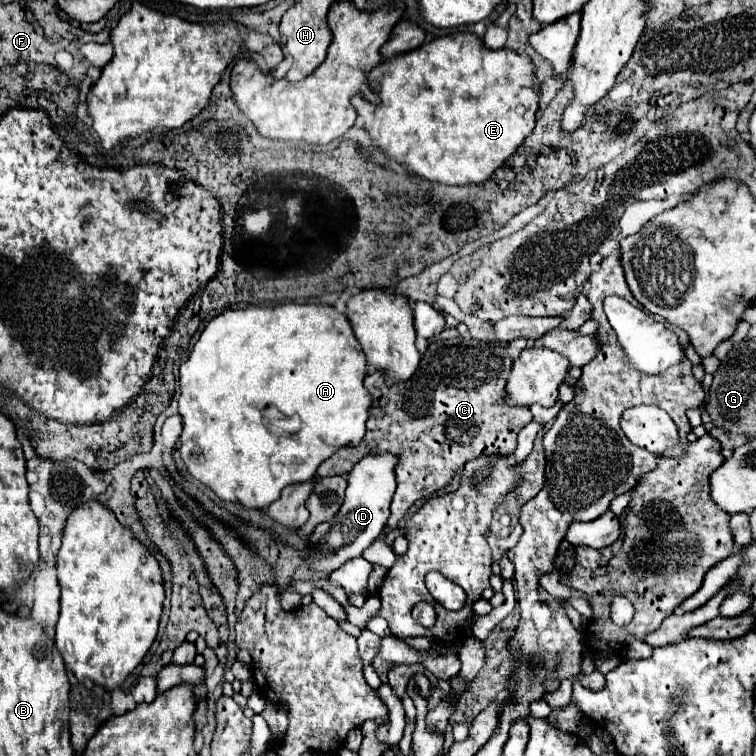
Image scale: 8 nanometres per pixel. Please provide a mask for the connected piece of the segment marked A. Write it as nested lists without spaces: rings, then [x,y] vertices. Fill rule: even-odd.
[[[281,304],[275,308],[269,306],[247,306],[247,308],[235,308],[225,310],[219,316],[215,316],[205,330],[201,332],[199,340],[195,342],[195,348],[187,362],[179,368],[179,384],[181,384],[181,398],[179,398],[179,414],[183,418],[183,432],[181,432],[181,458],[189,470],[189,474],[205,484],[209,490],[213,490],[221,500],[225,502],[237,502],[243,508],[249,510],[267,510],[271,502],[275,502],[285,486],[309,482],[315,476],[315,470],[321,462],[325,462],[337,448],[341,446],[357,446],[361,438],[365,436],[365,422],[367,422],[367,410],[369,410],[369,394],[363,388],[363,378],[367,374],[367,362],[365,354],[361,354],[361,346],[357,346],[357,338],[353,338],[353,330],[347,322],[347,318],[331,306],[323,304]],[[263,410],[268,410],[273,418],[288,418],[297,413],[301,416],[301,430],[295,436],[285,436],[279,430],[269,430],[263,424]]]

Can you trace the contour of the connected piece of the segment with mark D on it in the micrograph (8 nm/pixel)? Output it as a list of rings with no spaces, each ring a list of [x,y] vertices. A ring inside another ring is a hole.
[[[363,458],[357,462],[357,466],[349,472],[349,486],[345,492],[345,500],[339,508],[339,512],[329,520],[319,524],[313,534],[309,536],[307,548],[303,550],[303,556],[309,556],[311,570],[319,574],[331,574],[333,570],[341,568],[345,562],[349,562],[355,556],[361,556],[365,548],[371,546],[371,542],[381,534],[385,528],[391,512],[391,500],[395,494],[395,458]]]

